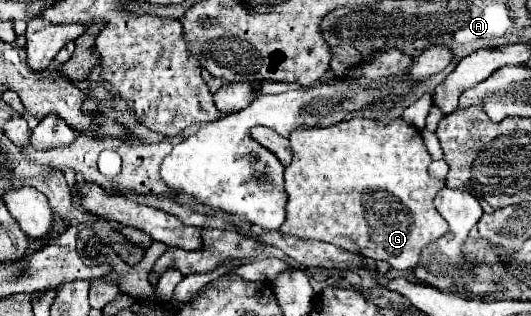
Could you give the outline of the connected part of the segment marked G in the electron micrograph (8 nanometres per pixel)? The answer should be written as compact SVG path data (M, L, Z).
M352 117L334 127L298 129L290 135L290 145L294 159L284 173L288 193L288 215L280 227L284 235L304 241L326 241L346 251L362 253L374 261L388 261L394 269L412 269L422 251L448 233L446 219L432 203L436 193L446 187L446 181L428 173L432 157L422 143L420 131L402 119L384 125L370 117Z

